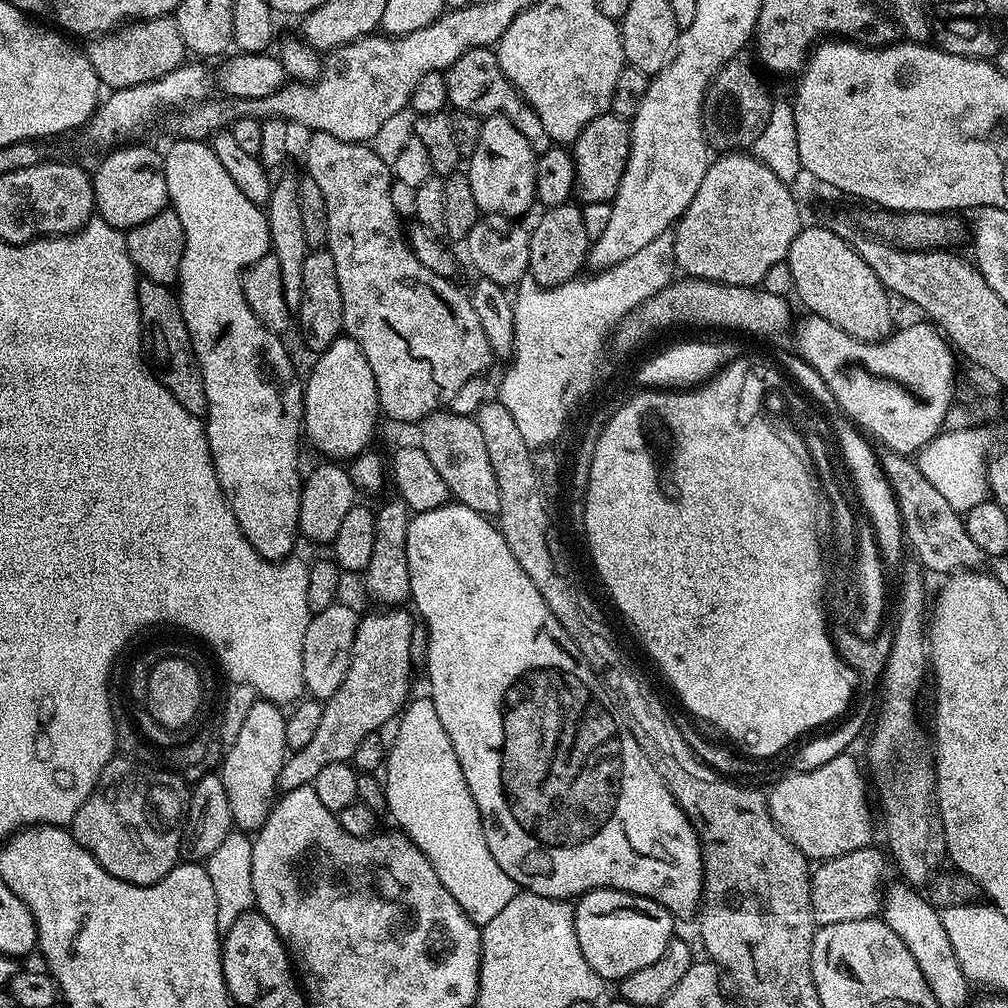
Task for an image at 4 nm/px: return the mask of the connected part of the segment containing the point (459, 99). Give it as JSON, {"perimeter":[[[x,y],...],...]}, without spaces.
{"perimeter":[[[492,48],[466,50],[466,54],[458,58],[458,62],[454,62],[446,69],[446,90],[449,105],[455,111],[469,112],[481,118],[504,116],[510,122],[514,122],[514,126],[518,126],[522,138],[530,142],[530,146],[536,153],[539,154],[553,147],[554,142],[550,134],[546,134],[546,126],[542,126],[542,118],[534,114],[532,107],[520,97],[520,91],[508,81],[506,74],[498,66],[496,53]]]}

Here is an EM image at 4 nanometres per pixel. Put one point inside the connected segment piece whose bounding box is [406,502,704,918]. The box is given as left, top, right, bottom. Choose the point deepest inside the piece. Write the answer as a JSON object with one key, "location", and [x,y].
{"location":[568,801]}

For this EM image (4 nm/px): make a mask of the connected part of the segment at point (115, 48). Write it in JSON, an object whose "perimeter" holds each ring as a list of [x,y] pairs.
{"perimeter":[[[172,16],[129,22],[111,34],[95,37],[89,44],[92,45],[86,48],[86,55],[90,66],[94,66],[94,74],[108,90],[160,80],[186,60],[182,34],[178,34],[178,26]]]}

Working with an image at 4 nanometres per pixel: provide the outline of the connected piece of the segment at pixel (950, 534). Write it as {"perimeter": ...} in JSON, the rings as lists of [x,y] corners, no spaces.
{"perimeter":[[[887,450],[879,453],[879,459],[881,469],[896,496],[907,547],[921,560],[919,563],[925,569],[928,567],[932,572],[944,572],[943,574],[979,569],[986,557],[982,550],[978,550],[978,546],[974,546],[970,534],[966,534],[963,515],[952,511],[950,502],[942,498],[942,493],[930,486],[930,482],[926,482],[926,474],[922,474],[915,459],[902,452]]]}

